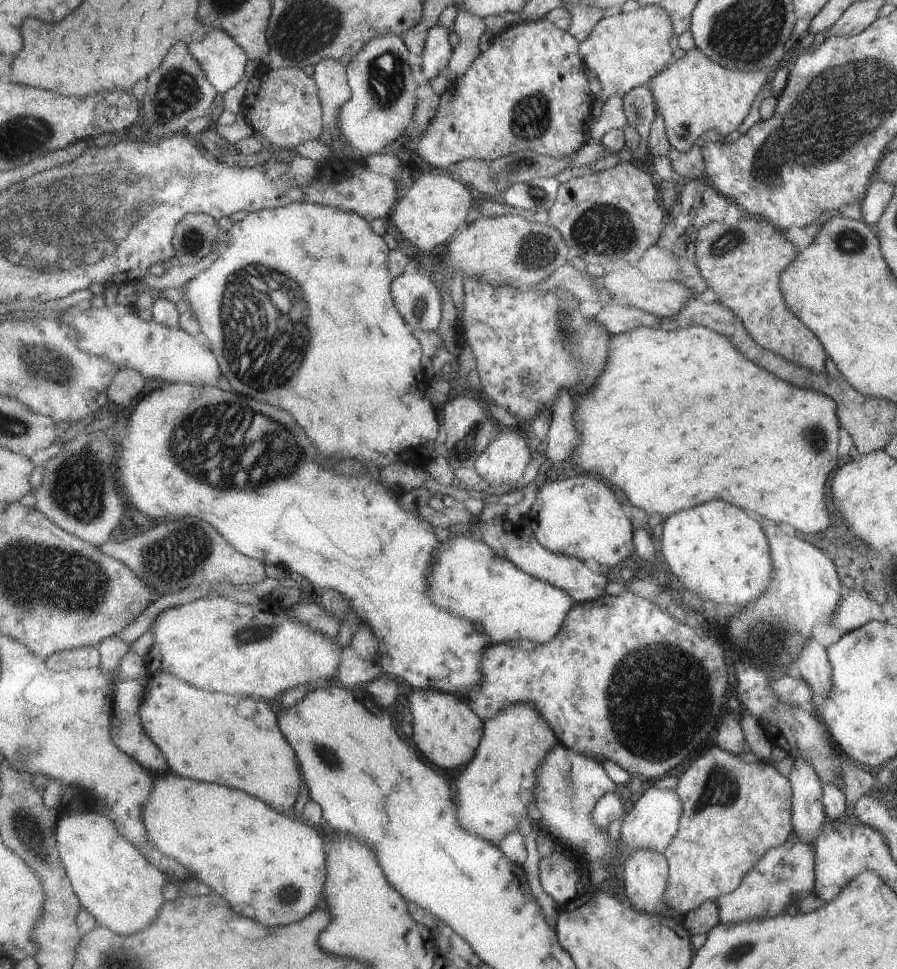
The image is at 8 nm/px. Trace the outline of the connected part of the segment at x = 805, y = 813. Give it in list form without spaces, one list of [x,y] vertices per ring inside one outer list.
[[[793,760],[787,782],[791,790],[792,830],[801,842],[814,842],[827,818],[822,809],[819,780],[807,760]]]

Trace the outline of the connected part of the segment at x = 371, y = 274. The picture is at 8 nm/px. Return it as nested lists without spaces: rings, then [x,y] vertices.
[[[298,201],[283,207],[249,214],[245,220],[233,226],[231,236],[233,236],[231,248],[227,244],[218,245],[217,257],[207,263],[206,268],[203,269],[205,272],[197,274],[196,278],[193,278],[183,288],[183,294],[190,303],[192,312],[198,317],[203,334],[209,340],[215,356],[219,358],[218,362],[223,370],[222,375],[229,378],[229,382],[233,384],[233,390],[239,394],[251,396],[259,402],[267,402],[267,404],[273,404],[273,406],[279,406],[291,412],[295,420],[299,422],[299,426],[307,430],[307,436],[317,444],[317,452],[323,456],[341,454],[343,458],[355,458],[355,460],[361,460],[363,464],[373,462],[375,466],[385,468],[389,464],[405,461],[405,454],[411,450],[419,450],[421,446],[435,448],[438,441],[442,439],[443,433],[437,408],[433,408],[431,400],[425,394],[430,386],[430,380],[423,372],[423,344],[395,308],[395,302],[391,296],[393,276],[387,270],[389,268],[387,260],[392,250],[389,250],[382,236],[371,230],[369,220],[361,218],[361,214],[357,212],[347,212],[347,210],[329,206],[329,204]]]

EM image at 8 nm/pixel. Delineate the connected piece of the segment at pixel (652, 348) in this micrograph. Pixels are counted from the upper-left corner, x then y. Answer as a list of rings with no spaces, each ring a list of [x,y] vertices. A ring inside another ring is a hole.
[[[696,325],[667,332],[662,329],[641,327],[617,335],[611,340],[611,356],[607,362],[607,370],[603,370],[603,376],[597,380],[597,384],[589,392],[581,394],[575,404],[575,426],[582,436],[583,428],[585,428],[585,436],[583,436],[583,442],[575,448],[571,460],[583,471],[601,474],[613,486],[621,488],[635,506],[643,508],[649,514],[661,514],[667,518],[681,510],[693,508],[695,504],[703,504],[707,500],[725,500],[725,502],[731,502],[733,506],[739,506],[741,510],[755,512],[775,524],[789,524],[791,528],[803,534],[820,533],[823,528],[831,524],[827,506],[825,506],[825,482],[827,482],[829,472],[837,464],[835,450],[837,450],[840,427],[835,402],[822,393],[788,384],[767,374],[765,370],[745,360],[737,350],[733,352],[729,339],[709,328]]]

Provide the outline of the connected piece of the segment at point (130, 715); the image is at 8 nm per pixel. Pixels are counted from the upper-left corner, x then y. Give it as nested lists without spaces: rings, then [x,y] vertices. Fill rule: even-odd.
[[[147,678],[141,680],[126,679],[121,680],[118,684],[114,684],[114,705],[111,710],[111,738],[117,744],[119,750],[123,754],[131,756],[135,762],[139,762],[146,770],[153,770],[157,774],[165,774],[169,772],[169,762],[165,758],[165,754],[159,750],[159,746],[147,736],[145,728],[141,726],[141,718],[139,718],[139,708],[141,708],[141,700],[145,694],[145,684]]]

